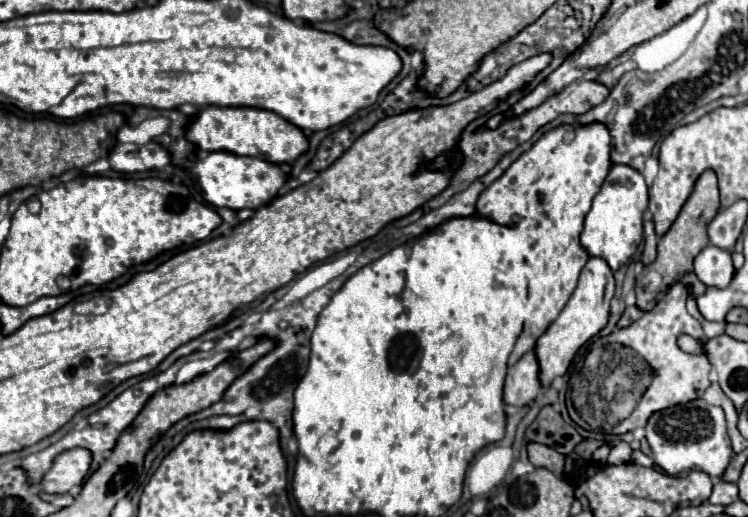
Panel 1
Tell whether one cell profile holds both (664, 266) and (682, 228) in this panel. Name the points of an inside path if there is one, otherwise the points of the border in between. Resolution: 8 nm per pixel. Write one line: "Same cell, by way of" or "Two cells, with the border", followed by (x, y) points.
Same cell, by way of (677, 250)

